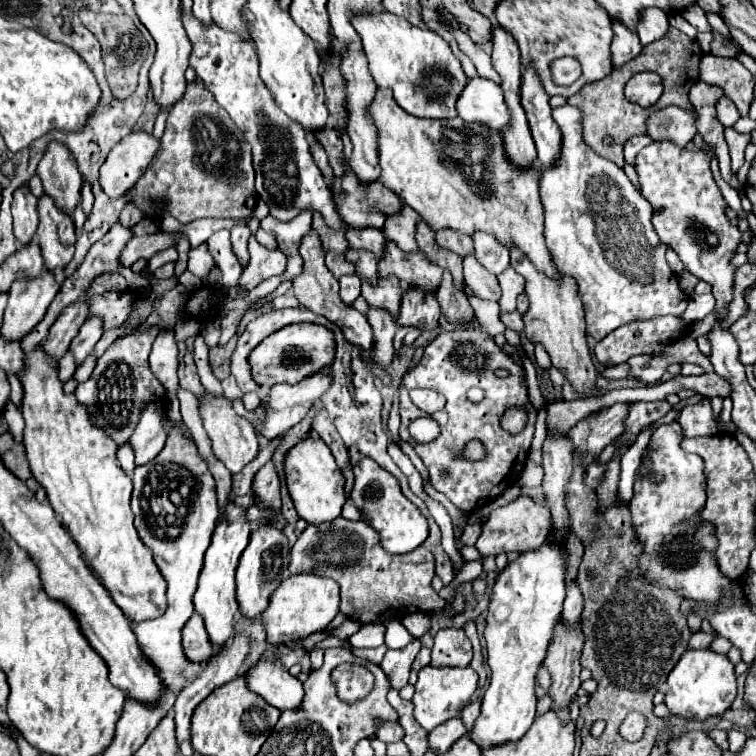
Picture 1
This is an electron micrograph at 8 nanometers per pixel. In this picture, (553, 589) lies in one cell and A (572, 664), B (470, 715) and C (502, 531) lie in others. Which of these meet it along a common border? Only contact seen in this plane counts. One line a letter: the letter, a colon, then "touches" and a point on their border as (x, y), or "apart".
A: touches (551, 640)
B: touches (476, 717)
C: touches (537, 546)

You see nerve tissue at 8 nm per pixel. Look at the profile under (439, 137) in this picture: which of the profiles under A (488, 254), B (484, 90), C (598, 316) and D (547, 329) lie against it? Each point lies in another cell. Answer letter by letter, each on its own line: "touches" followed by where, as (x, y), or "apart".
A: touches (491, 234)
B: touches (479, 123)
C: touches (543, 223)
D: touches (533, 262)

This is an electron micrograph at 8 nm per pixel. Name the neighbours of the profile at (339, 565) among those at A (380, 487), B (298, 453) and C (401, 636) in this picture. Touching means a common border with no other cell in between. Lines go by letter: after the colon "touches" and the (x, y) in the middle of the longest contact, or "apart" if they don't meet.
A: touches (380, 541)
B: touches (325, 523)
C: touches (393, 618)

